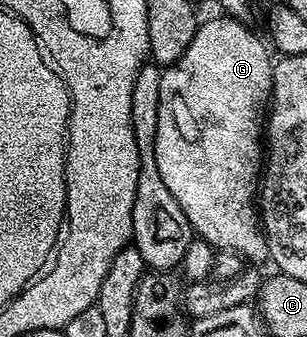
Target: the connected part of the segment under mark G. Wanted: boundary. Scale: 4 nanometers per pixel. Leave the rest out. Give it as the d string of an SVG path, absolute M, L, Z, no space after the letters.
M219 16L223 18L211 18L198 27L192 43L185 50L184 55L176 60L171 66L163 70L161 84L161 108L157 116L156 136L156 160L157 168L160 169L161 177L165 185L173 194L181 211L185 212L192 230L200 239L208 242L216 251L232 250L239 253L248 263L267 262L267 237L263 235L261 215L257 209L257 191L261 185L261 167L265 162L265 146L261 139L265 134L265 111L268 109L271 100L271 80L273 77L273 58L267 55L269 46L262 37L258 38L249 27L240 19L230 16Z

